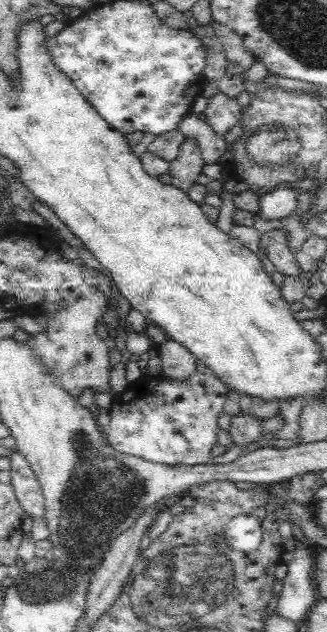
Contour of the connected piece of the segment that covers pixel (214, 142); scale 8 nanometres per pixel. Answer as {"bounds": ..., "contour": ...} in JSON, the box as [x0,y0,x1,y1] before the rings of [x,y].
{"bounds":[178,112,227,166],"contour":[[[192,112],[179,123],[178,129],[188,139],[196,142],[206,166],[219,164],[220,157],[227,150],[223,137],[218,137],[201,115]]]}

